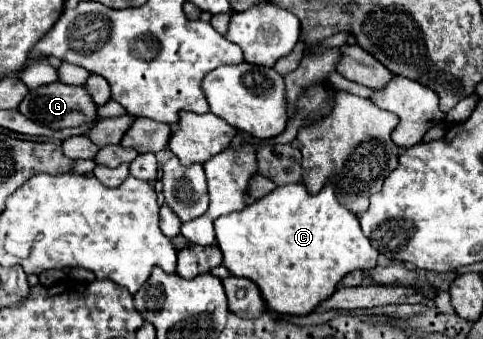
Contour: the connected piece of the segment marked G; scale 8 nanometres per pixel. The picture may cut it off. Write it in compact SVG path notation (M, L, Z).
M53 82L49 86L41 86L37 90L31 90L25 100L19 106L19 112L27 116L29 120L47 126L51 130L63 130L63 128L79 128L83 124L93 124L99 120L97 116L97 104L93 102L91 94L85 86L67 86L63 82Z

